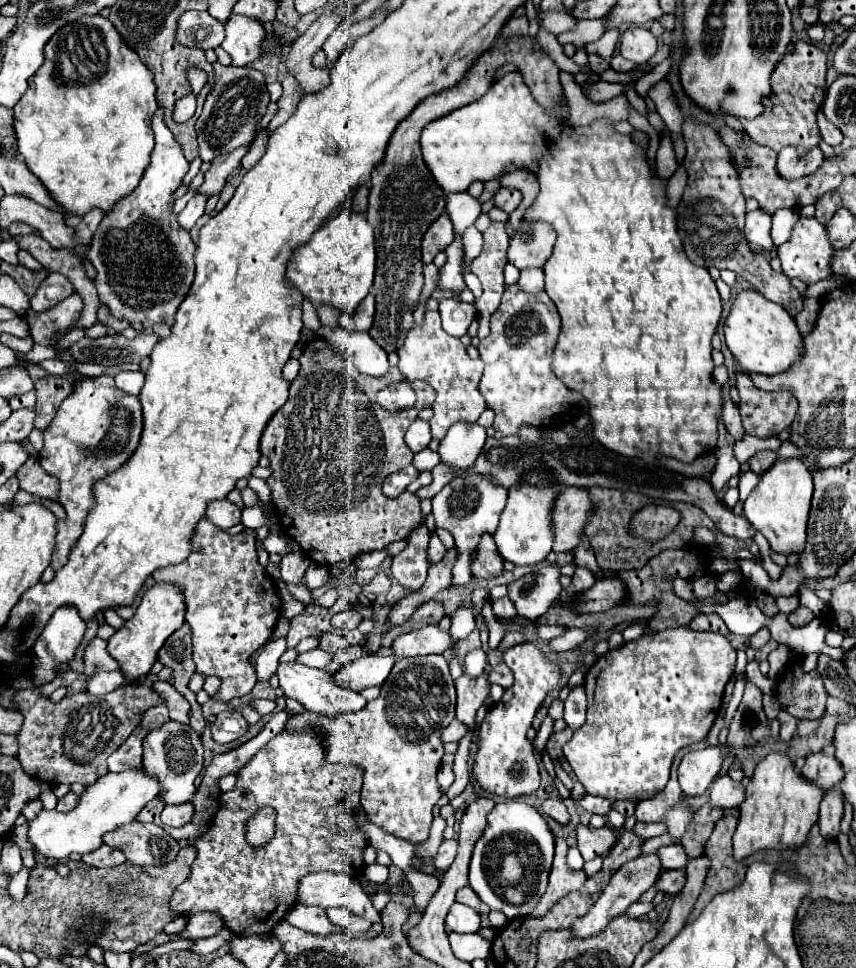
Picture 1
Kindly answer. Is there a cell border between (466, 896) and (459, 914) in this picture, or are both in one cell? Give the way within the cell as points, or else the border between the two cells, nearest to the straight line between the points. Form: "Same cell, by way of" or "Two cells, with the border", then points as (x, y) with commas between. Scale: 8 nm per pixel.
Two cells, with the border (455, 901), (461, 902), (462, 904), (466, 904), (466, 906), (470, 906), (470, 908), (477, 910), (478, 914), (480, 915)

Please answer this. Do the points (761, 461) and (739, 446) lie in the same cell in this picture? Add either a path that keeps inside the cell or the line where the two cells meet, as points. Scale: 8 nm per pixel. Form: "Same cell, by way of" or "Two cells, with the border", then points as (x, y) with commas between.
Two cells, with the border (749, 461), (750, 458), (754, 456), (754, 454), (756, 454), (756, 452), (762, 452), (764, 450), (778, 452)

